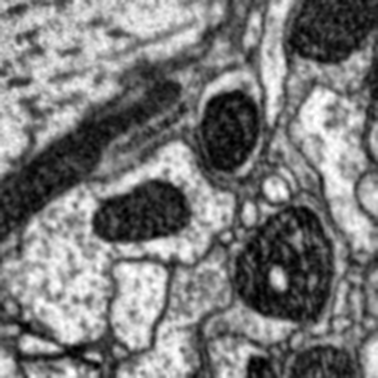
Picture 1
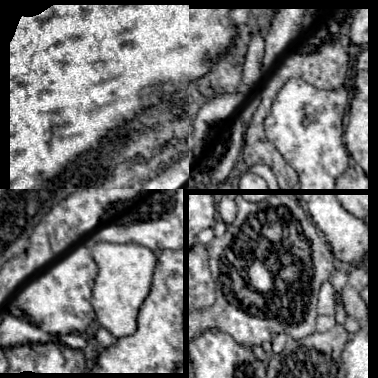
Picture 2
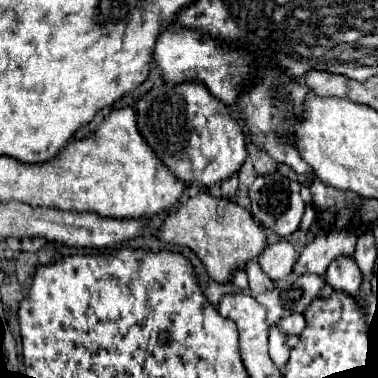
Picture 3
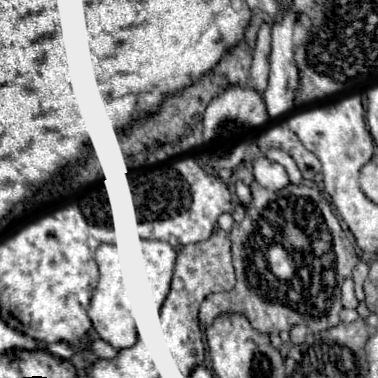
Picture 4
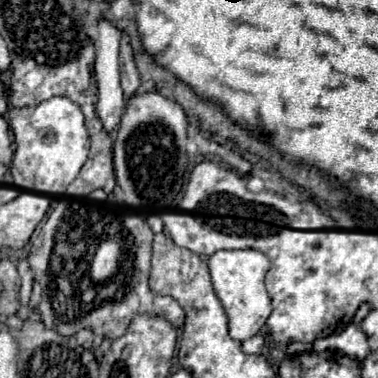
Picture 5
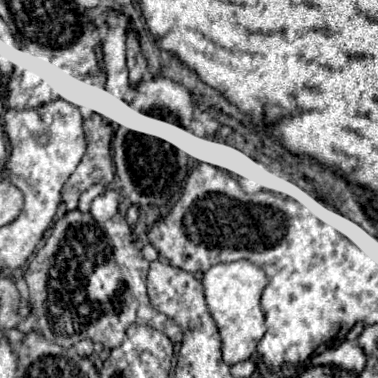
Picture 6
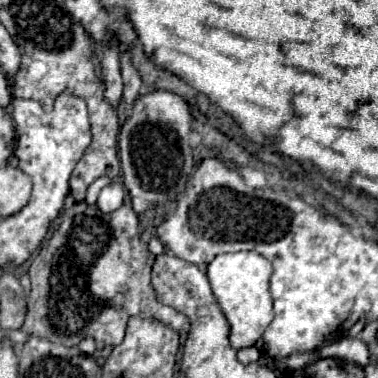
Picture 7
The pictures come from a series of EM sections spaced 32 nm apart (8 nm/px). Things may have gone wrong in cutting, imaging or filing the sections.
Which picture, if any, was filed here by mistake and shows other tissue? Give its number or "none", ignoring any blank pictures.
3

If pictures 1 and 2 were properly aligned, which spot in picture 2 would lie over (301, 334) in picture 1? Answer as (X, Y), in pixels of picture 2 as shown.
(285, 334)

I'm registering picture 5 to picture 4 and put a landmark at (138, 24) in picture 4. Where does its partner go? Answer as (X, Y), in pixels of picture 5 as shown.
(253, 25)

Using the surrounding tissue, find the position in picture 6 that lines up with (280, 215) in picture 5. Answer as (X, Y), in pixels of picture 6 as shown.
(278, 214)

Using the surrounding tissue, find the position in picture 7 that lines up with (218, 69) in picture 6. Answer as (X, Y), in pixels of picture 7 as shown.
(214, 76)

